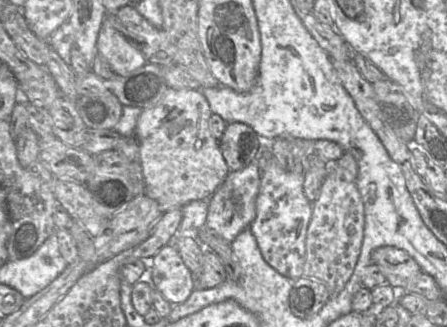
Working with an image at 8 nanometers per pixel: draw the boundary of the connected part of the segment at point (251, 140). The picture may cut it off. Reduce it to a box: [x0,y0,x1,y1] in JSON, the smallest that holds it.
[219,123,265,171]

